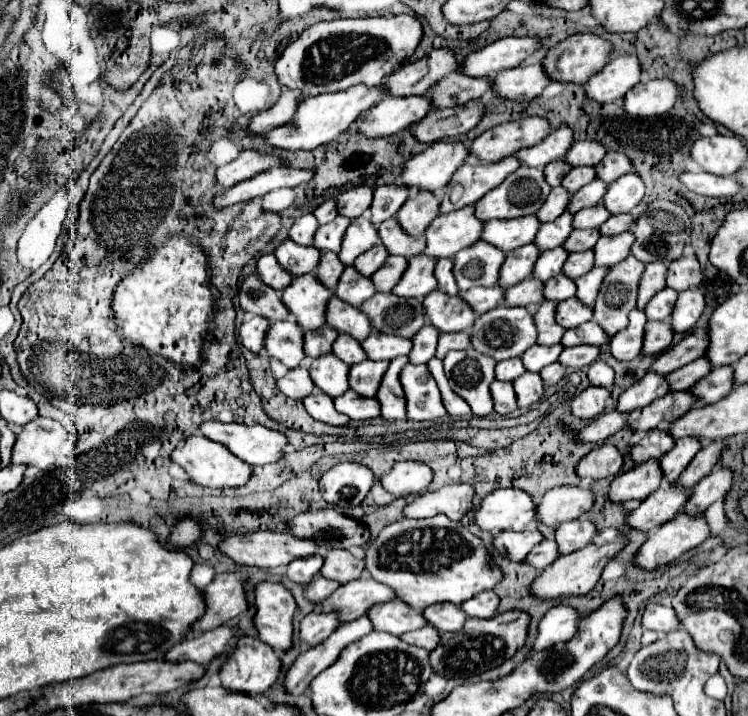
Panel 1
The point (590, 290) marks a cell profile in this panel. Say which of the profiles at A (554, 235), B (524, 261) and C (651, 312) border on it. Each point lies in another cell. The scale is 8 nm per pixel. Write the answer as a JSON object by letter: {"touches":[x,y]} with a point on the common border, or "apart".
{"A":"apart","B":"apart","C":"apart"}

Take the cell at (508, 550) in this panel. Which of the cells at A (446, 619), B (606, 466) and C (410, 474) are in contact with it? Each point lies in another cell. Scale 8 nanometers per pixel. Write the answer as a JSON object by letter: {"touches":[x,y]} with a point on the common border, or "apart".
{"A":"apart","B":"apart","C":"apart"}

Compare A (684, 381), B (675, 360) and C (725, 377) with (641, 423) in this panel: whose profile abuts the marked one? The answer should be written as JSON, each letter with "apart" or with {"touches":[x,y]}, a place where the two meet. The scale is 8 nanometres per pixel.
{"A":{"touches":[678,390]},"B":"apart","C":{"touches":[693,396]}}

